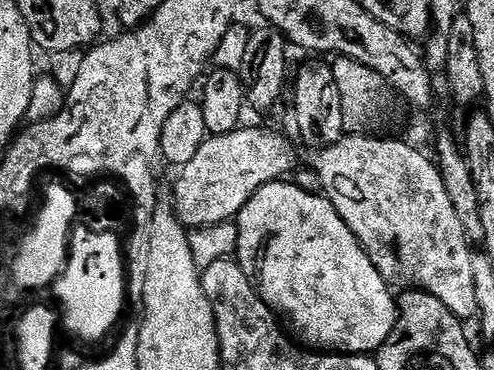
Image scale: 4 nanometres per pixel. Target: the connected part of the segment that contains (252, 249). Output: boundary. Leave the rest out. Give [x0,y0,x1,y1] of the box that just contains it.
[235,182,397,354]

